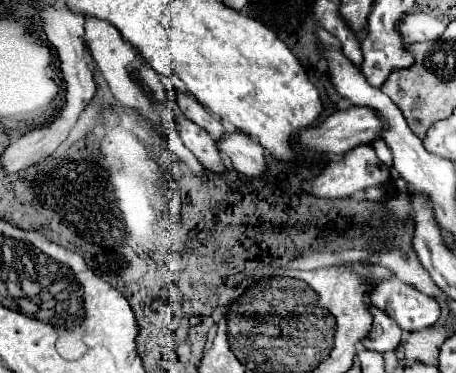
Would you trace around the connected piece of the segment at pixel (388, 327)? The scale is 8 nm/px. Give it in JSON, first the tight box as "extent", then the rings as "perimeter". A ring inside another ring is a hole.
{"extent":[361,305,403,351],"perimeter":[[[369,305],[369,313],[373,315],[373,325],[369,335],[361,341],[365,349],[371,351],[391,351],[397,349],[403,331],[397,327],[397,323],[393,323],[393,319],[389,319],[389,315],[385,315],[385,311],[377,311],[377,307]]]}

